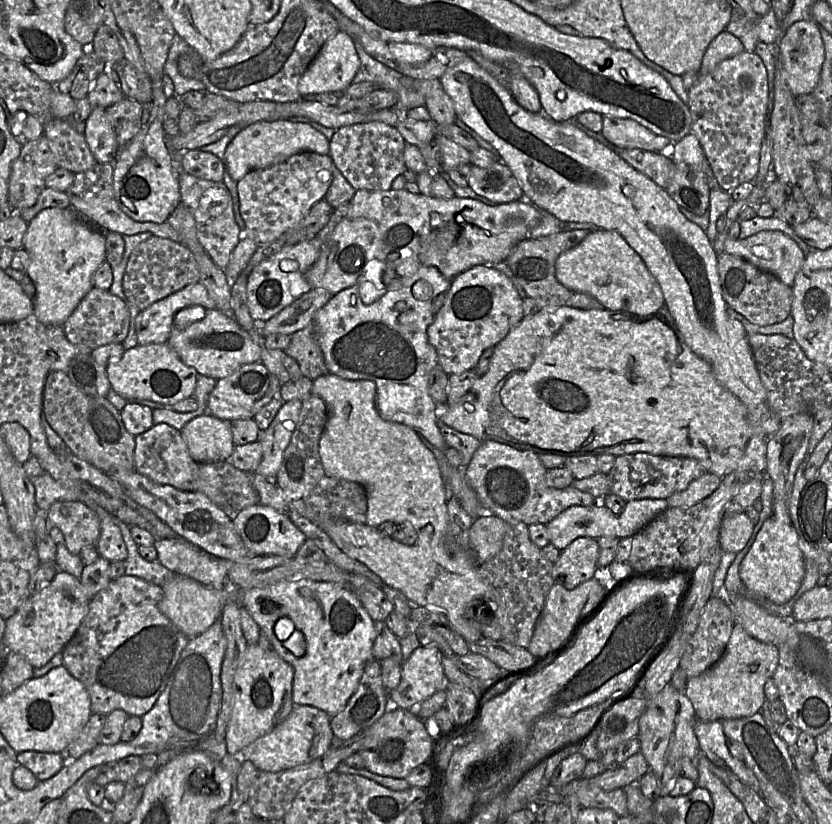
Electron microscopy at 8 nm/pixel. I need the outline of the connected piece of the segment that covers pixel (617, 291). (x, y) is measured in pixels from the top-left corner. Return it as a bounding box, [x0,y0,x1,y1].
[555,231,664,317]

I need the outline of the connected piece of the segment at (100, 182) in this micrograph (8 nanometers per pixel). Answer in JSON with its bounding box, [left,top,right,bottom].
[66,163,181,243]

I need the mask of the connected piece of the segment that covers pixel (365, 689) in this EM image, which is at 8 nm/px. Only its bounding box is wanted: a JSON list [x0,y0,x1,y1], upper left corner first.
[330,660,390,741]

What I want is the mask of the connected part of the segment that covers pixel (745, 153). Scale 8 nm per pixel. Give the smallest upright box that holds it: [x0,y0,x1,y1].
[688,50,768,191]

